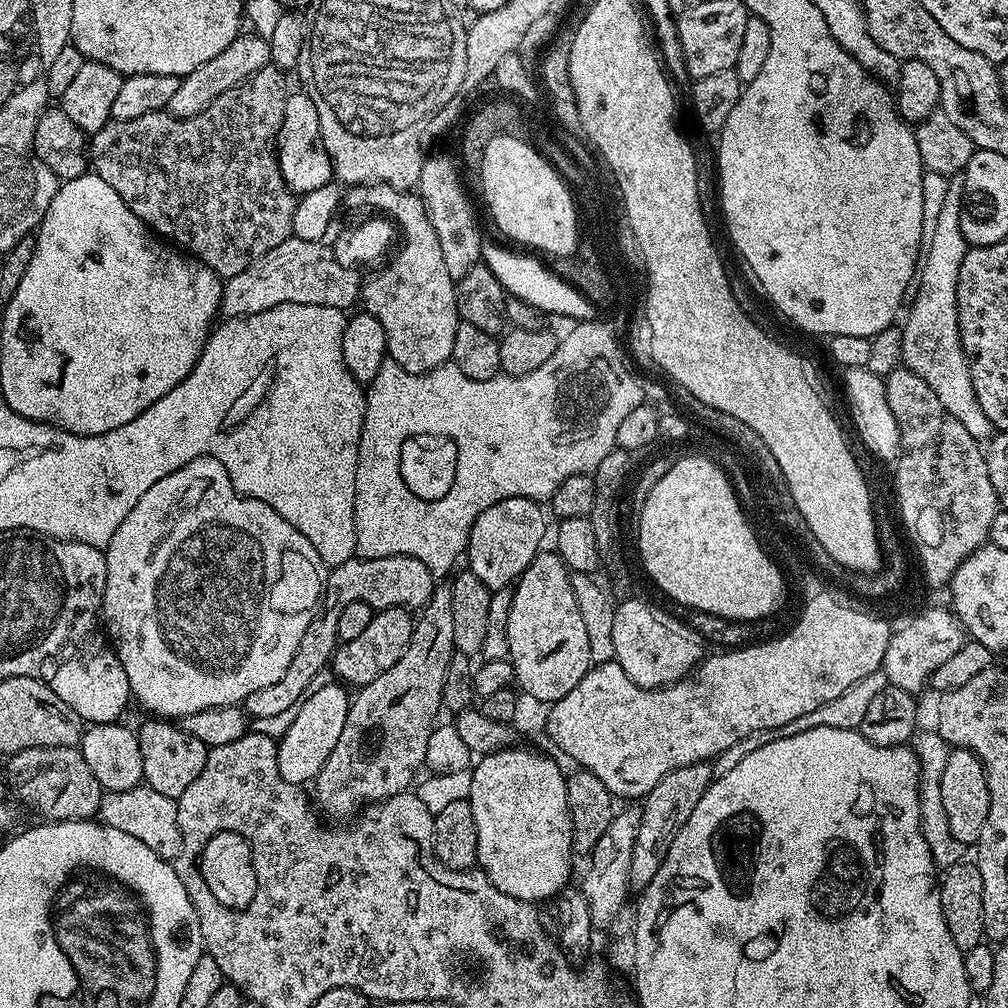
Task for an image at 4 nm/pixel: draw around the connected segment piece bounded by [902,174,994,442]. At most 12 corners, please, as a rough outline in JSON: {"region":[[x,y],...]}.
{"region":[[964,178],[948,180],[902,324],[903,367],[984,442],[958,330],[969,245]]}

